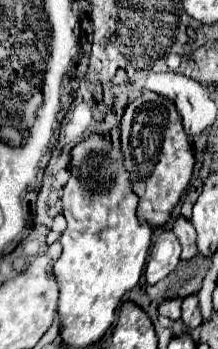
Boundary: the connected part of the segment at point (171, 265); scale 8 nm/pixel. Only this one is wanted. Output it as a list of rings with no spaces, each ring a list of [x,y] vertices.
[[[168,229],[160,233],[150,249],[150,257],[146,263],[146,283],[154,285],[156,281],[170,275],[180,261],[180,245],[174,233]]]

